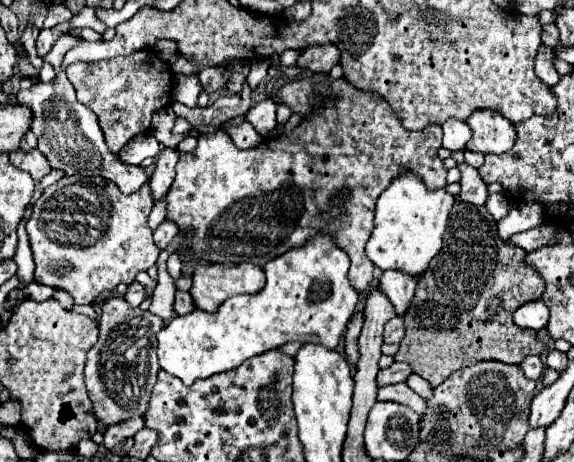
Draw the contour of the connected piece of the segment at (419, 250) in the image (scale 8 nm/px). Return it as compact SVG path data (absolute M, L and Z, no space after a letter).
M402 171L400 177L380 195L376 203L374 231L366 245L368 259L382 271L394 269L412 277L420 277L428 263L440 253L442 235L448 225L448 215L454 205L454 197L446 189L430 191L422 179L410 171Z

